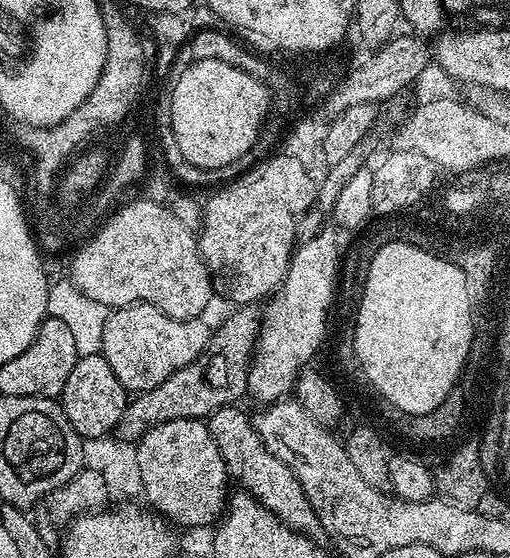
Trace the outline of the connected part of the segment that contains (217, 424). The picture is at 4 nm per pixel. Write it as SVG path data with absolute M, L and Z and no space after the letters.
M228 405L219 411L215 411L207 418L207 424L211 431L211 439L215 439L215 447L219 447L219 455L223 455L223 461L231 474L232 480L237 481L242 490L250 495L263 507L267 507L281 521L286 521L293 529L306 535L317 535L322 532L319 519L299 483L295 479L295 471L283 463L283 459L275 459L271 451L263 443L263 439L257 434L257 426L237 405Z

